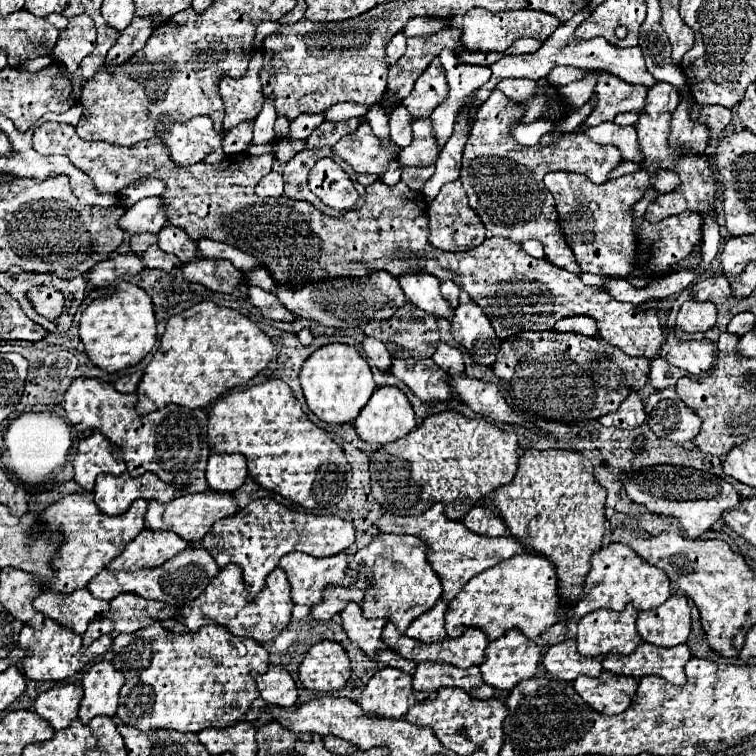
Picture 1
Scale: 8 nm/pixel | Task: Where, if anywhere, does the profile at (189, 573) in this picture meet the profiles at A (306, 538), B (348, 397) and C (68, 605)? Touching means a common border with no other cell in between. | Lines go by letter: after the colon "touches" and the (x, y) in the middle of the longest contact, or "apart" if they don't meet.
A: touches (210, 555)
B: apart
C: touches (96, 596)

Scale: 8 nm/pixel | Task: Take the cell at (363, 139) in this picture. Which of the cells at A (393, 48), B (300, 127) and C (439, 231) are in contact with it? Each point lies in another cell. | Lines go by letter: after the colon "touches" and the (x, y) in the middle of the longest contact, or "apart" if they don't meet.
A: apart
B: apart
C: apart

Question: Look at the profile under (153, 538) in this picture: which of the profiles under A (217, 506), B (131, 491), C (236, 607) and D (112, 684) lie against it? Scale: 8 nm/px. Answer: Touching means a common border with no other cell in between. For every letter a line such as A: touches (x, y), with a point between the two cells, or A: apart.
A: touches (173, 532)
B: apart
C: apart
D: apart

